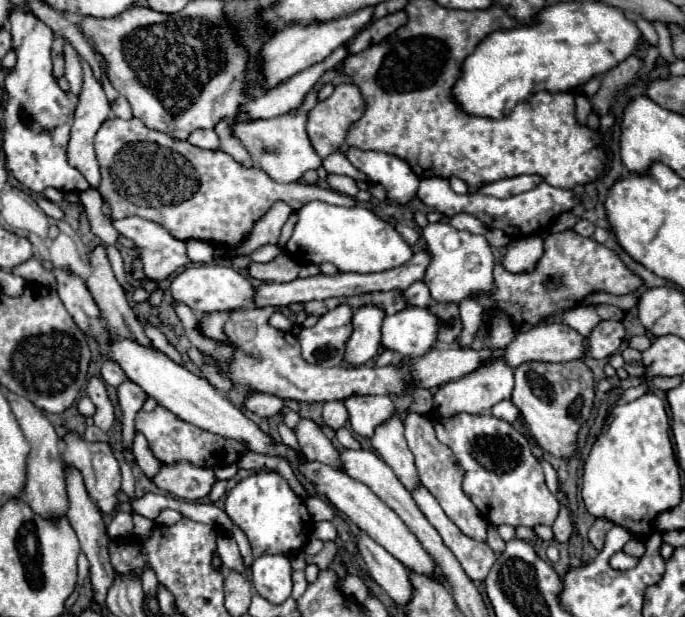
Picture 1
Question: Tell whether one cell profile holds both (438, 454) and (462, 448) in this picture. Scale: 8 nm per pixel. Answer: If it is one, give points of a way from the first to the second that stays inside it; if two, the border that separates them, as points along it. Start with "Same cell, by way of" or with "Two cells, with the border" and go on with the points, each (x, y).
Two cells, with the border (433, 428), (434, 433), (437, 435), (437, 440), (446, 447), (449, 447), (453, 453), (454, 463), (457, 463), (457, 466), (462, 470), (462, 477)

